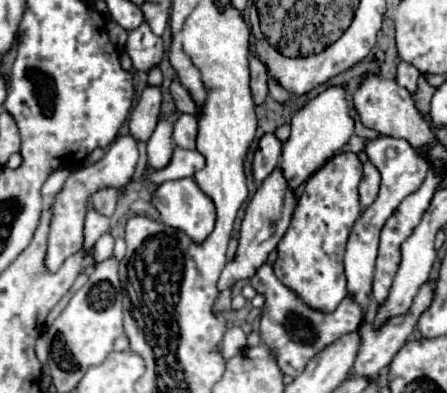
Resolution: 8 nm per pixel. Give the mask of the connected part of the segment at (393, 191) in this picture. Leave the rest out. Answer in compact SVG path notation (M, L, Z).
M378 137L366 145L368 159L376 165L376 169L382 175L380 191L378 191L378 197L374 199L374 203L370 207L366 207L364 213L360 215L360 219L354 223L352 233L348 237L346 253L344 253L344 271L346 271L346 279L348 279L346 289L348 289L348 295L354 297L354 301L358 301L366 321L372 321L376 315L376 309L378 309L378 303L372 297L372 275L374 275L374 261L376 261L376 251L378 251L380 229L386 223L386 219L394 213L394 209L400 205L400 201L406 195L414 193L426 179L430 161L426 157L422 157L422 151L428 151L428 149L430 149L428 145L412 147L406 139L394 139L394 137Z

